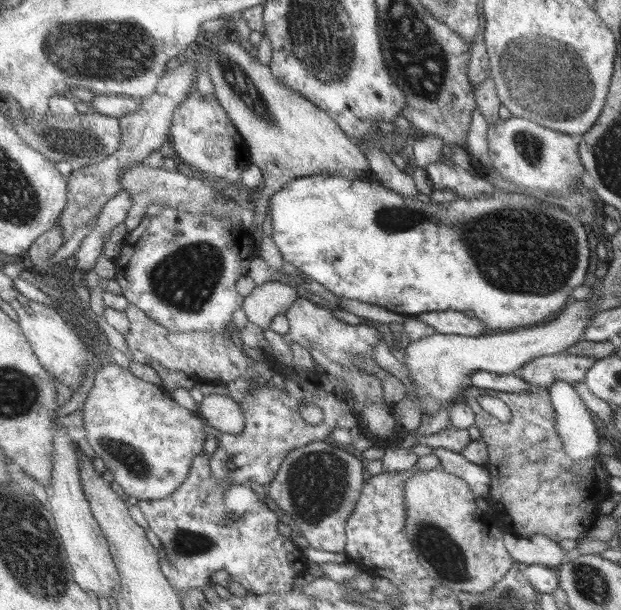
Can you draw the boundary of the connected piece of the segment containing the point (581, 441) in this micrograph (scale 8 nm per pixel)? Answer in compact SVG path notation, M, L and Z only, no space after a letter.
M558 380L548 386L556 410L556 429L571 458L589 458L599 452L598 431L585 402L571 383Z

